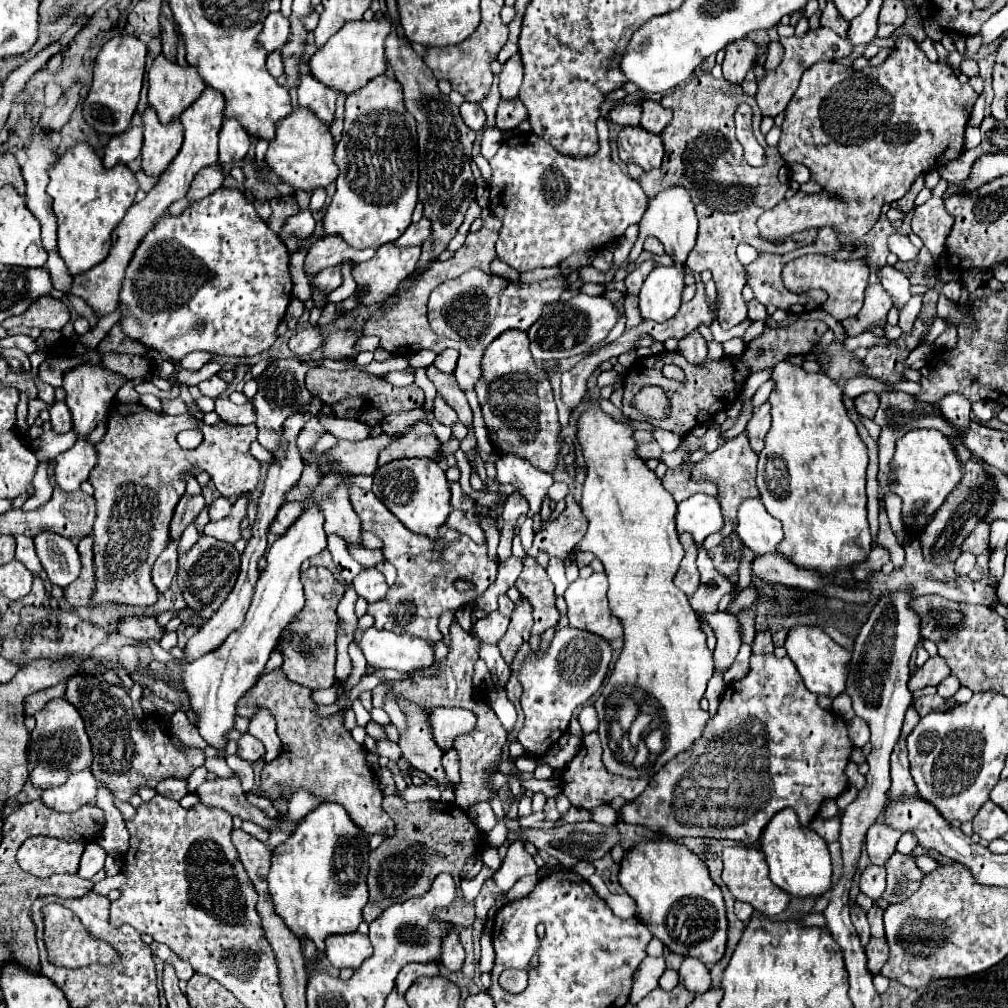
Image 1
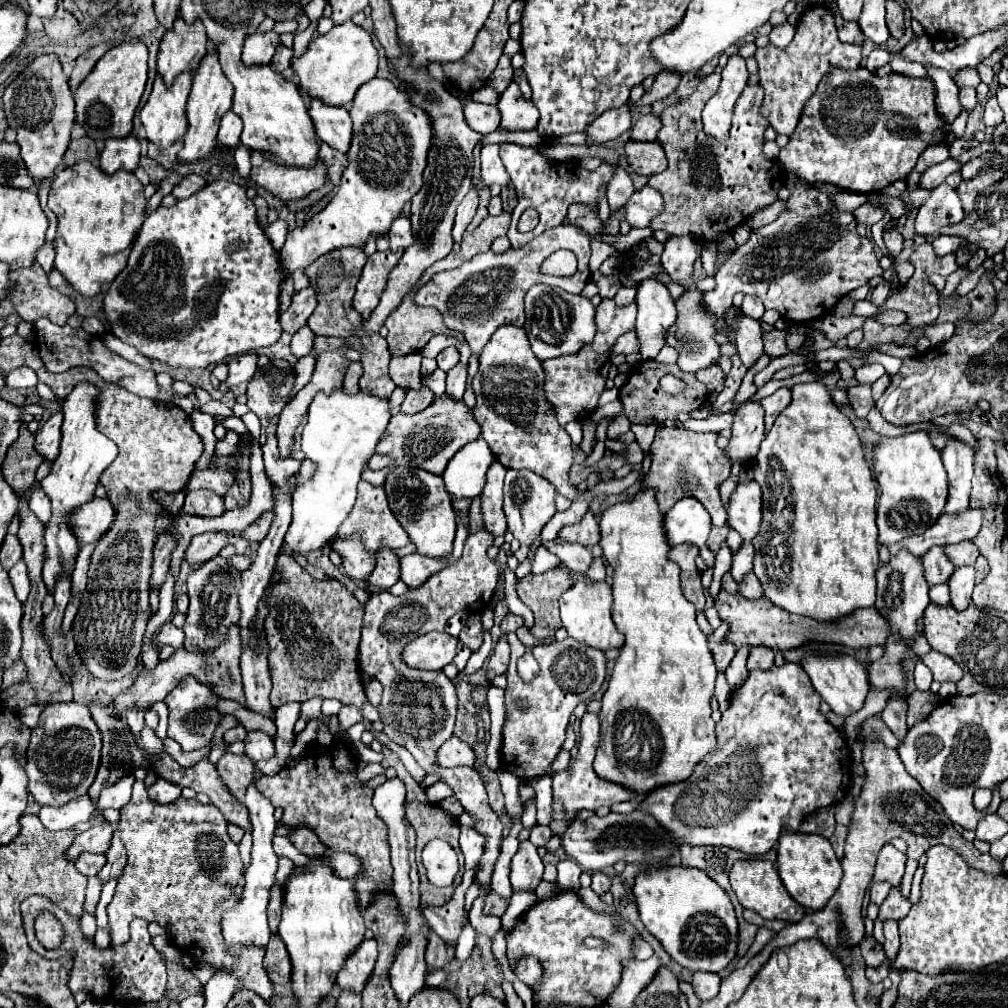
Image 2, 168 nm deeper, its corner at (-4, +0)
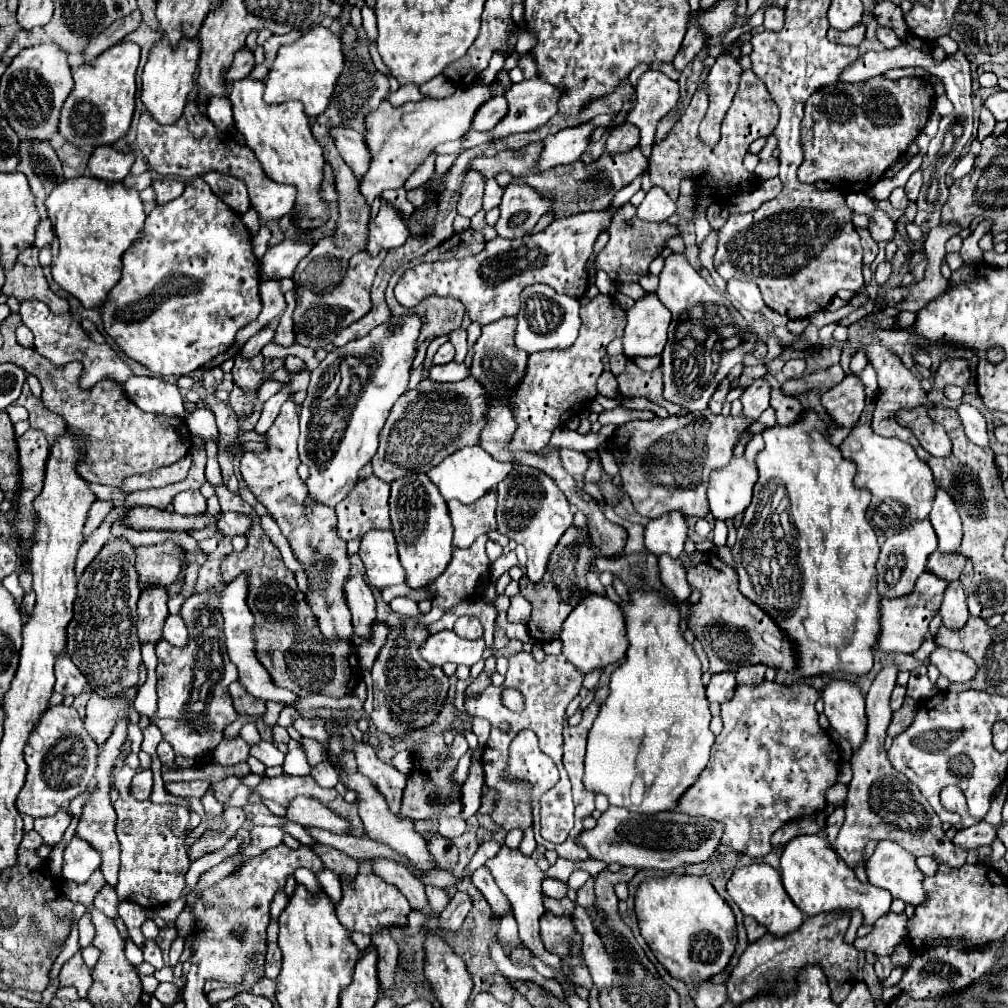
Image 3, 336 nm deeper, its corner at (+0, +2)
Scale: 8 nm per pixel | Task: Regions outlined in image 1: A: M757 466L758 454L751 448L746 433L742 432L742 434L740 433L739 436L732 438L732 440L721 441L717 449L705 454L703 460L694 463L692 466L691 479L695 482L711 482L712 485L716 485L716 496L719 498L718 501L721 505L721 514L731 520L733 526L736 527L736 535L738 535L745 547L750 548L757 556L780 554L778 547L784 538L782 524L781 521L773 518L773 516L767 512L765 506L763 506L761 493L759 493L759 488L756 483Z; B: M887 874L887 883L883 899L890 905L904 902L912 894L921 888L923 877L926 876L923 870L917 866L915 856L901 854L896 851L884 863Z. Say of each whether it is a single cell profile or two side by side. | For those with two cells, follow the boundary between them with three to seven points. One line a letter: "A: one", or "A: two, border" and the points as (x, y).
A: two, border (760, 500), (757, 497), (751, 497), (738, 508), (736, 526)
B: one

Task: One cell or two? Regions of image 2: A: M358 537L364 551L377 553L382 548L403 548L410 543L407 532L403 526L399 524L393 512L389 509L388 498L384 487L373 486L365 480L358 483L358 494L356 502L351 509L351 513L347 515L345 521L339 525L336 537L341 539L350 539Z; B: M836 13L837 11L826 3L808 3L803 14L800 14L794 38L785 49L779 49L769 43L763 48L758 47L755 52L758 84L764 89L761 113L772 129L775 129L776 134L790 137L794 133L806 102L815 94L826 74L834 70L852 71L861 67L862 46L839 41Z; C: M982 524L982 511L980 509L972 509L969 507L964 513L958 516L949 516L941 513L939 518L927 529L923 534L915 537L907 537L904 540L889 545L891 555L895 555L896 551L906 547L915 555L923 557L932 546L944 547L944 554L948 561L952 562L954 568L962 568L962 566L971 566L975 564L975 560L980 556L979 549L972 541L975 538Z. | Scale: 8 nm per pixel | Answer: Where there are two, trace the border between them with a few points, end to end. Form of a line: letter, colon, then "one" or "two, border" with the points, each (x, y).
A: one
B: one
C: two, border (971, 540), (963, 539), (951, 542), (944, 547)

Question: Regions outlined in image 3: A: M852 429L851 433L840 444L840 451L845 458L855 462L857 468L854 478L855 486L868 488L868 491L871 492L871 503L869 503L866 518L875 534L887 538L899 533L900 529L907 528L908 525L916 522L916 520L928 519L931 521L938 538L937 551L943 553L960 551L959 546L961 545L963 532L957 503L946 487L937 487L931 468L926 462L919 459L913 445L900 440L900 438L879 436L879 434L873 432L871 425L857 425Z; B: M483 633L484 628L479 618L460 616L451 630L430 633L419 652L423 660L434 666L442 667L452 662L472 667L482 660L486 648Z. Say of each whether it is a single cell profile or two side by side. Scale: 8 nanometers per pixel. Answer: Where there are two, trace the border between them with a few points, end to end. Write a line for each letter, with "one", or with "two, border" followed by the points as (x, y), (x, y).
A: two, border (937, 487), (931, 501), (928, 518)
B: two, border (452, 628), (460, 637), (482, 637)

